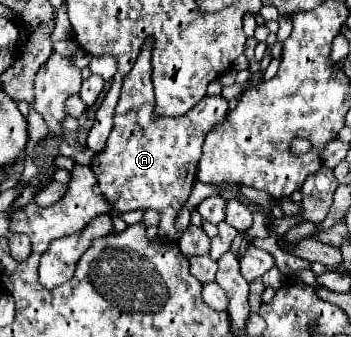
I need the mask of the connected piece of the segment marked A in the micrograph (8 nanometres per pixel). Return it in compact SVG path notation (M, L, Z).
M145 46L133 70L123 80L121 98L115 108L115 128L107 140L105 150L93 156L91 170L97 176L105 200L113 208L121 212L131 212L139 208L157 210L161 214L159 224L161 240L167 238L175 242L179 238L175 230L175 216L183 208L195 184L197 162L201 158L205 134L209 132L209 128L217 126L225 118L229 104L221 96L205 96L197 106L193 106L183 116L177 118L155 116L149 48L151 46Z

